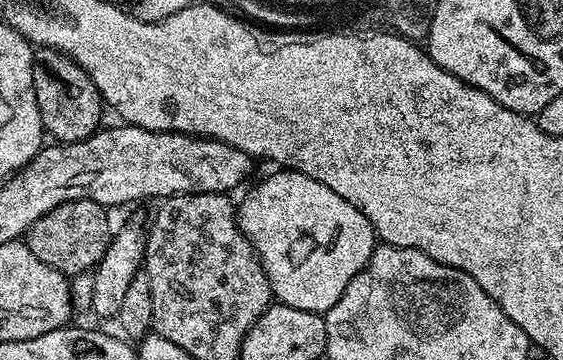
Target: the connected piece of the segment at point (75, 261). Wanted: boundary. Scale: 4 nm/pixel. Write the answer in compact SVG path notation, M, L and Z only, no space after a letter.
M71 200L50 210L26 233L26 243L34 258L54 266L63 276L73 278L83 272L91 273L106 254L110 239L108 216L105 205L93 200Z

